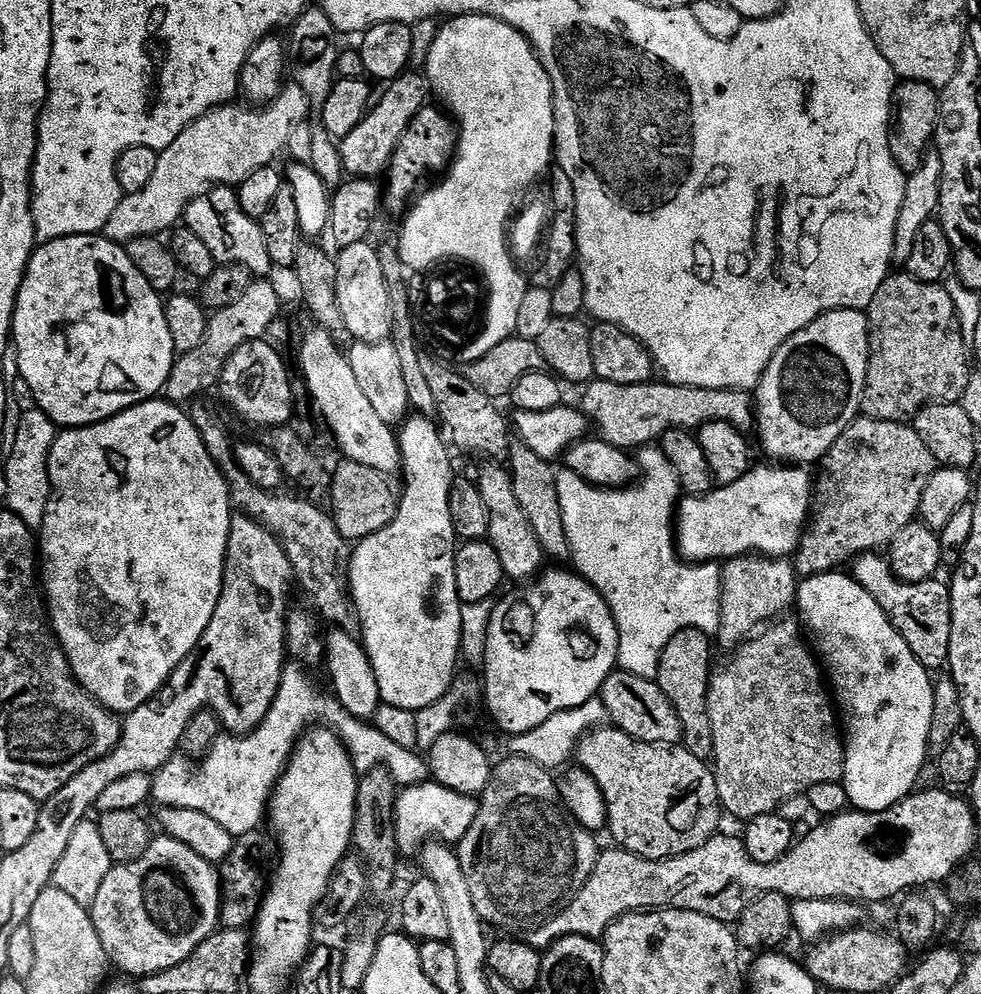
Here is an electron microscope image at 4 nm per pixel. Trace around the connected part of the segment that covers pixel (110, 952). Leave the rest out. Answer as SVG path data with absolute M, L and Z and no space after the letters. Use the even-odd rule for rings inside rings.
M160 834L138 862L117 864L102 878L90 913L109 965L143 978L186 962L217 931L220 902L217 865L194 854L190 846Z

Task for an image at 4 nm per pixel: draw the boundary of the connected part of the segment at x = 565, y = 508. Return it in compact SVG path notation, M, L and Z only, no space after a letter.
M648 446L639 453L638 468L642 479L623 488L597 488L587 484L576 472L567 470L557 471L556 480L571 563L576 563L575 571L589 580L594 590L602 594L606 606L610 606L610 614L618 626L619 667L638 678L655 680L662 650L666 650L666 642L670 642L678 630L693 628L709 634L719 633L722 568L716 562L689 562L678 555L674 517L682 493L670 458L666 458L659 447Z

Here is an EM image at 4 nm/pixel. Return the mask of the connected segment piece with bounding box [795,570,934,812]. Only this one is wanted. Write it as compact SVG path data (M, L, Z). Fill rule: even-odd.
M843 571L803 577L796 590L795 607L800 608L799 623L810 637L811 647L822 665L835 707L842 717L842 783L849 805L858 812L881 812L900 804L917 791L920 771L924 763L930 760L928 739L934 714L934 680L928 677L931 676L929 669L920 665L914 654L910 654L910 646L906 646L902 634L898 634L896 627L888 621L882 606L878 606L868 591Z

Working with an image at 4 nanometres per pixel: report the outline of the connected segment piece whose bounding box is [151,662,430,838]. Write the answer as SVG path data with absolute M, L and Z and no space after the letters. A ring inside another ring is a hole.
M288 662L284 665L284 673L282 674L282 682L278 686L278 694L274 698L274 706L270 706L270 714L266 714L266 718L254 731L248 733L246 736L234 736L231 734L221 735L220 739L217 740L216 745L208 752L208 755L203 757L199 761L198 767L200 767L200 773L192 772L193 765L189 763L187 759L184 758L173 758L170 762L166 762L166 766L162 766L160 771L155 773L152 782L152 795L151 799L163 808L189 808L190 810L202 810L202 814L206 814L206 818L214 818L214 822L218 822L218 826L222 826L222 830L226 830L234 838L239 838L246 835L248 832L257 831L261 827L260 823L263 825L266 820L266 809L284 775L284 769L288 767L288 760L292 756L292 751L296 748L298 741L311 729L313 726L319 725L323 722L325 725L331 726L333 729L342 730L342 739L345 746L348 747L348 752L352 755L352 764L355 766L357 773L363 774L365 772L375 772L377 769L381 768L383 771L387 772L389 776L394 778L394 782L401 789L413 788L419 784L429 783L430 773L428 771L427 759L415 747L409 746L407 748L404 744L399 744L396 740L391 740L384 732L379 732L375 728L372 722L367 719L351 719L348 712L336 702L335 699L320 696L320 692L316 689L316 684L314 681L308 677L309 669L305 665L299 662Z

